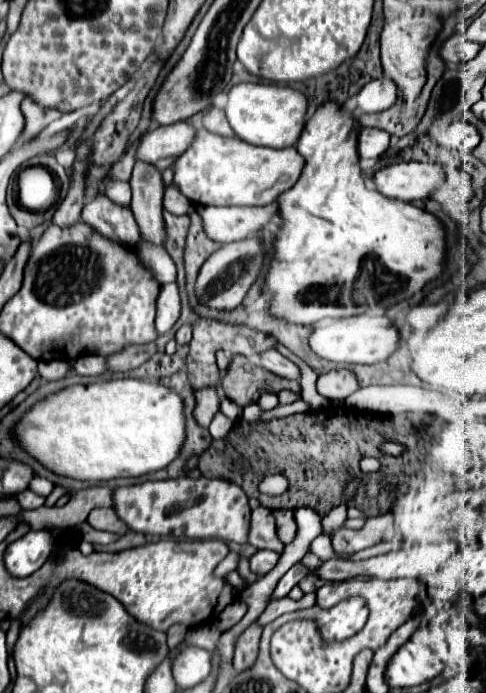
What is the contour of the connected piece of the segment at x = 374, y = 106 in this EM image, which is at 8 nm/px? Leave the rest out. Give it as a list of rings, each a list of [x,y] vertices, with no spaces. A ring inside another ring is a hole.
[[[378,78],[368,82],[356,96],[358,100],[358,110],[372,114],[372,112],[382,112],[396,104],[396,86],[388,78]]]

